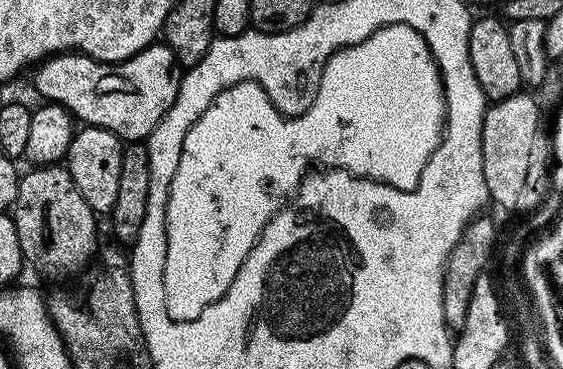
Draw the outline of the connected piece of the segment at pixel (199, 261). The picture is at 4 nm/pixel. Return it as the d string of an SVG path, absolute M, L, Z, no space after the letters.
M403 23L388 25L380 28L372 37L360 41L351 47L340 49L320 69L318 77L318 92L312 101L312 105L303 115L281 115L279 111L265 109L264 92L258 83L244 82L232 85L224 89L210 102L208 109L200 113L200 117L192 125L192 129L186 131L184 137L184 149L180 153L180 165L176 168L176 177L172 177L170 196L166 206L166 260L164 261L164 305L168 309L168 317L172 317L178 323L187 323L193 319L199 319L232 285L236 273L240 273L240 265L252 253L260 233L272 221L272 217L286 206L288 200L297 192L302 179L315 165L321 165L326 169L347 171L355 177L375 179L378 183L386 183L389 187L395 187L401 191L414 191L422 176L422 170L432 157L432 153L442 141L442 133L446 125L446 90L442 88L442 72L438 69L438 62L430 52L430 46L424 41L424 37L416 29L412 29Z

